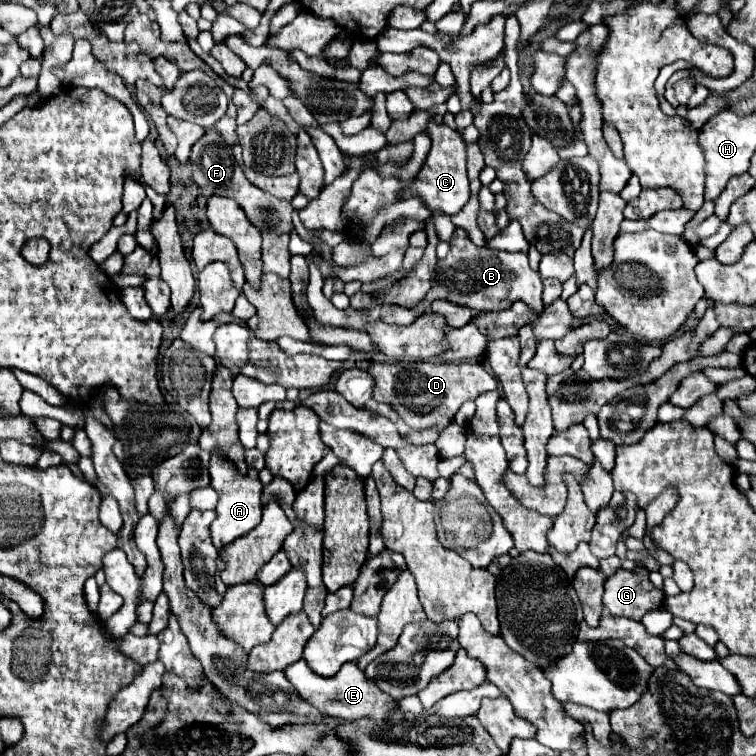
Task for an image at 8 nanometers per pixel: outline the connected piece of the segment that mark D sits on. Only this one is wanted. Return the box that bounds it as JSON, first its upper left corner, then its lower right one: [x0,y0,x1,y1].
[368,363,498,431]

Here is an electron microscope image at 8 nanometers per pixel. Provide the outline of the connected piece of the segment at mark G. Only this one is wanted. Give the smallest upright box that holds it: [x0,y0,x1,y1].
[604,569,664,621]

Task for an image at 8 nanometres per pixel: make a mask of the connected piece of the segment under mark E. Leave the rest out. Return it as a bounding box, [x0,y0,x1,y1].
[284,659,398,721]

